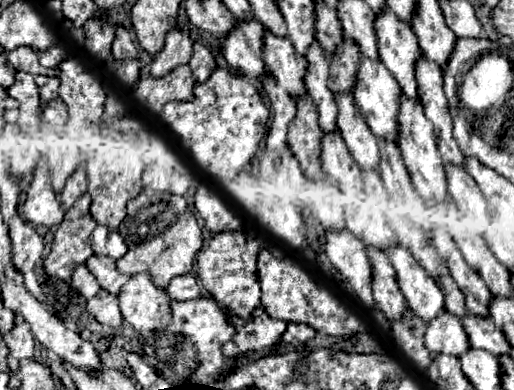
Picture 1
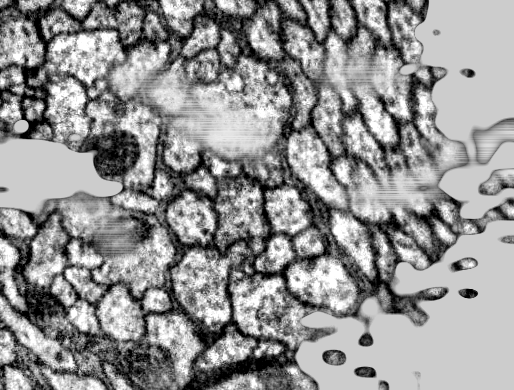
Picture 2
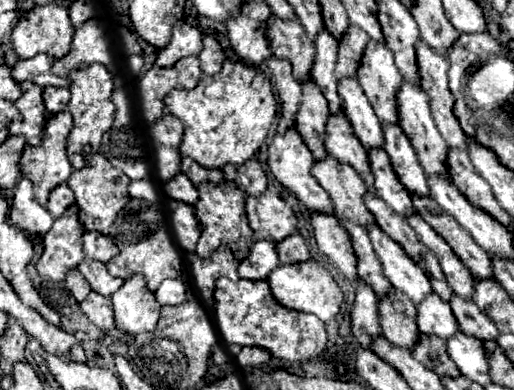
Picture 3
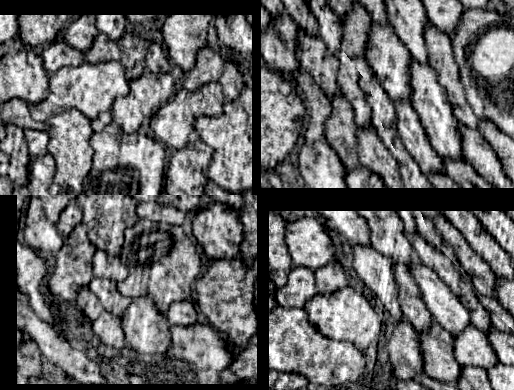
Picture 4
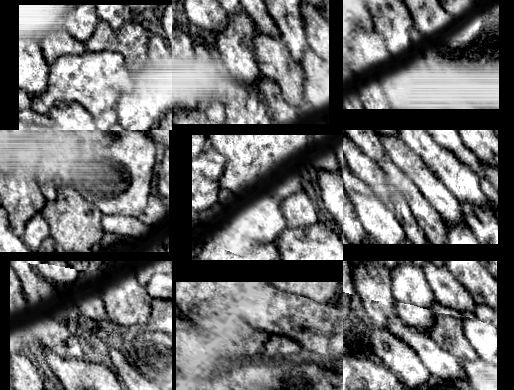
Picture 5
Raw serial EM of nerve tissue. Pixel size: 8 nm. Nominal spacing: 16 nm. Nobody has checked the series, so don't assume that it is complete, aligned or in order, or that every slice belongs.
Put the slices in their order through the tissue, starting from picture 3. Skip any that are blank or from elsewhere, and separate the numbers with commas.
3, 5, 2, 4, 1

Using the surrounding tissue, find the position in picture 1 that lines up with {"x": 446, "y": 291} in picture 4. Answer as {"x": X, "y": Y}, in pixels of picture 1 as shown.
{"x": 420, "y": 272}

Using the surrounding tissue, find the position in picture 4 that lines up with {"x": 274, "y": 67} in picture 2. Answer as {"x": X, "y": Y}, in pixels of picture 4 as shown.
{"x": 286, "y": 77}

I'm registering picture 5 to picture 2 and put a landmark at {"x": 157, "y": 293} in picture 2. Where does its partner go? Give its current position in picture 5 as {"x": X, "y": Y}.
{"x": 164, "y": 280}

